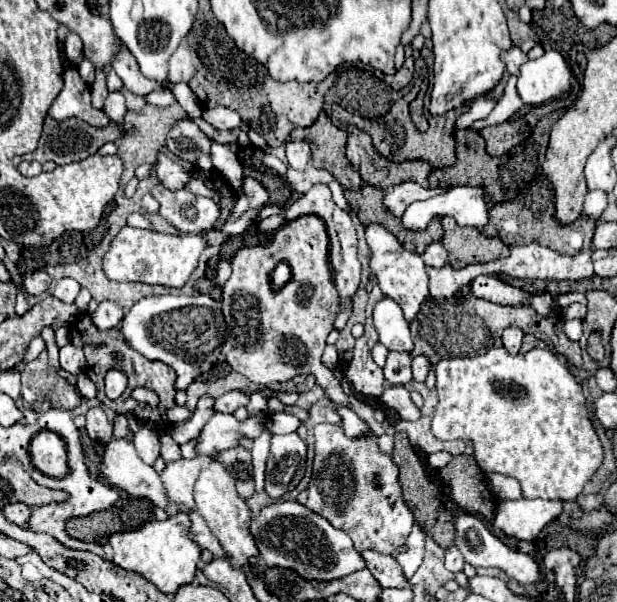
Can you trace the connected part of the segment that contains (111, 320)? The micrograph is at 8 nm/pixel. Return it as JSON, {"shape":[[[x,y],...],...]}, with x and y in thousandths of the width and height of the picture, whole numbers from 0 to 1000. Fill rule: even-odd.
{"shape":[[[164,502],[160,512],[147,522],[151,528],[151,538],[160,545],[160,548],[177,548],[177,545],[186,545],[196,538],[196,528],[203,528],[203,515],[196,508],[190,508],[190,502]]]}

